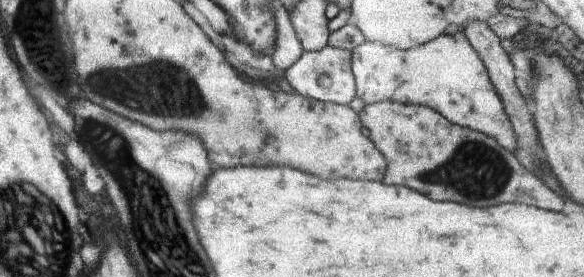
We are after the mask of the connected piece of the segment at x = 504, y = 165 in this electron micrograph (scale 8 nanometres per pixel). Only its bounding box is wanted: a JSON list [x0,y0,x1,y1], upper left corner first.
[358,101,565,212]

